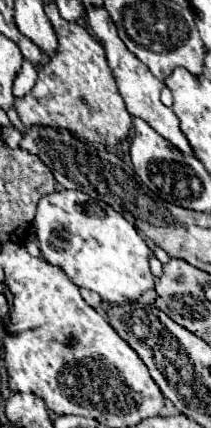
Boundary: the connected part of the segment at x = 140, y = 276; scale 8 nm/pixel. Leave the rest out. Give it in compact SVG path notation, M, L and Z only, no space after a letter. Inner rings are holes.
M59 189L39 199L33 223L45 261L61 267L77 287L97 291L103 301L137 301L143 291L153 287L149 271L151 251L135 227L113 207L91 199L83 191Z

